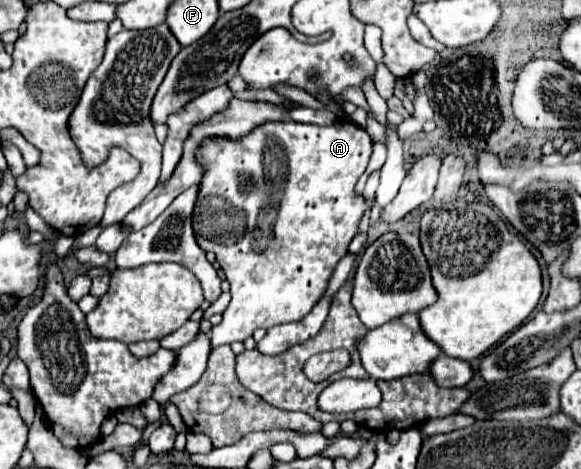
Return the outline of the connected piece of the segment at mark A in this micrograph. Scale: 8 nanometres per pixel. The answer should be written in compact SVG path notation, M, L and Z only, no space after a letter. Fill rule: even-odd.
M282 120L282 122L264 122L260 126L256 126L250 134L246 134L244 138L238 138L236 142L232 142L232 138L214 137L208 138L208 142L200 144L200 154L196 154L196 158L200 158L200 164L204 167L202 175L202 184L198 188L198 198L196 198L196 206L194 206L194 214L192 214L192 228L194 234L198 236L198 246L202 246L206 252L214 252L218 264L222 266L222 270L226 272L226 280L230 282L230 294L232 300L228 304L228 308L222 314L222 322L218 326L212 328L212 346L220 346L220 344L232 344L234 340L246 340L254 334L256 328L272 328L278 324L286 324L286 322L296 322L300 318L304 318L312 306L322 298L330 274L334 270L334 266L338 264L340 258L346 256L348 252L348 244L352 242L352 238L358 232L358 224L364 216L366 210L372 210L374 204L368 204L368 200L362 194L356 194L356 184L358 178L366 172L366 166L370 162L370 154L372 154L372 140L368 136L368 132L364 128L354 126L352 122L346 120L338 120L332 126L314 126L314 124L298 124L292 120ZM274 194L282 194L282 200L278 204L272 202Z

